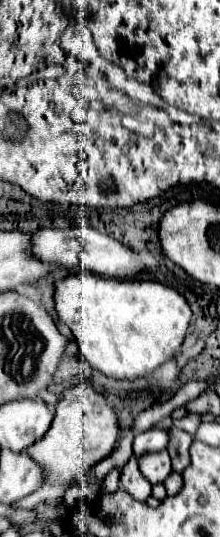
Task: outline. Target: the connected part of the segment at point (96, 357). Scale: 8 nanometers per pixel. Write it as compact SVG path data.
M79 272L55 282L55 310L63 324L75 334L81 356L91 368L117 380L137 380L181 350L191 308L173 288L155 280L105 278Z

